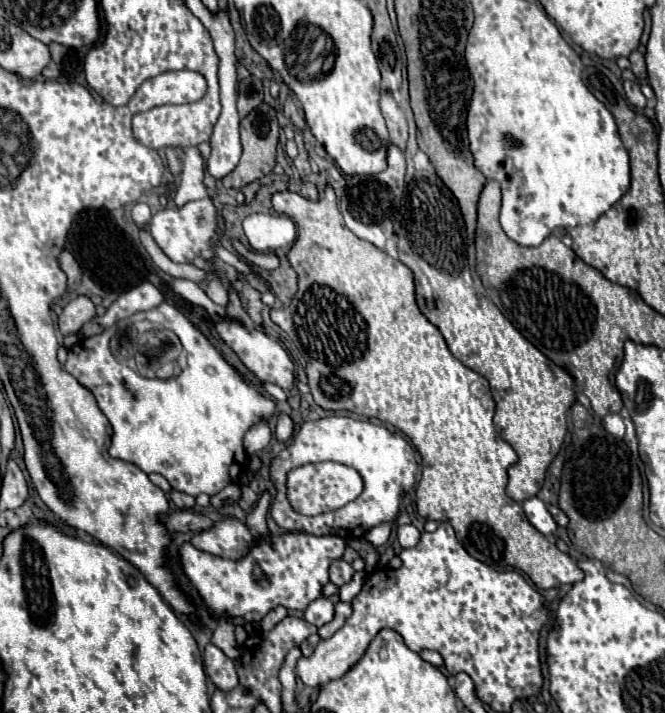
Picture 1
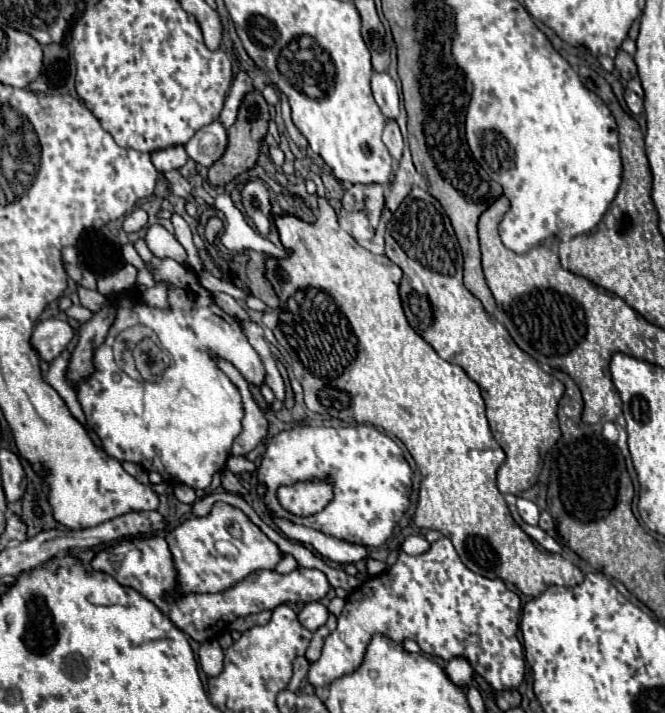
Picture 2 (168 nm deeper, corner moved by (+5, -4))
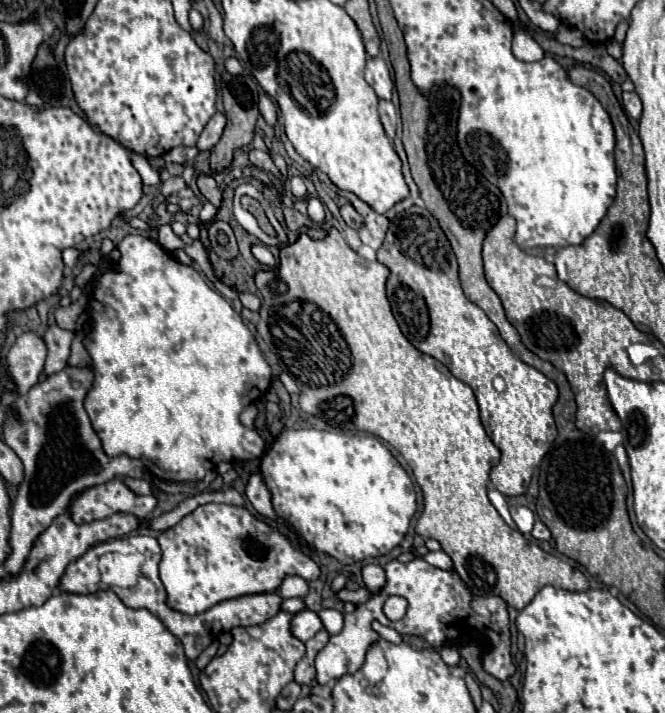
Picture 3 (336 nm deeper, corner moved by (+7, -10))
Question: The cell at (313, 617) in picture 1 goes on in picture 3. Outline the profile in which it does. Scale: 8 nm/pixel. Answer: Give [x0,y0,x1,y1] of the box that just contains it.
[290,609,322,641]

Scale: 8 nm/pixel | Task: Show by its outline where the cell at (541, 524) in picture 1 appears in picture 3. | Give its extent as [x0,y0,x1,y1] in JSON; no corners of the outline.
[510,505,534,537]

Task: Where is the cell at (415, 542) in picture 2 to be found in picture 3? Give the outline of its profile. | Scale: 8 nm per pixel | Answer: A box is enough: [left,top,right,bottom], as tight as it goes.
[422,551,452,569]

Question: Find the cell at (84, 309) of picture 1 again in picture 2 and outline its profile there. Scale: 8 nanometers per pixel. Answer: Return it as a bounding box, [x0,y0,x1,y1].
[30,319,74,361]

